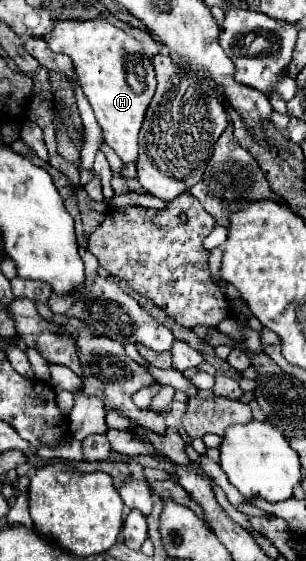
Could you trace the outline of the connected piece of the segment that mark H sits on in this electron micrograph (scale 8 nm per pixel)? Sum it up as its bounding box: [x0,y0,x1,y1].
[46,18,156,162]

